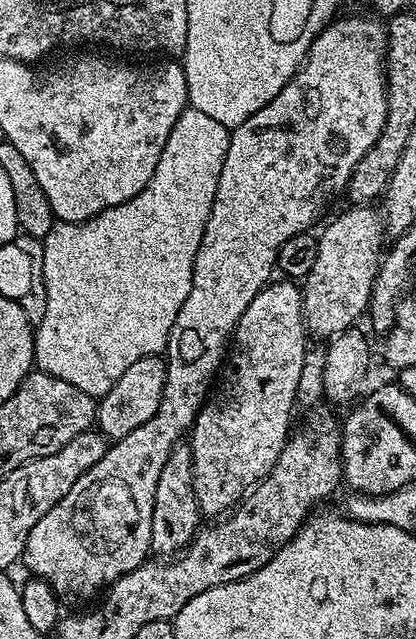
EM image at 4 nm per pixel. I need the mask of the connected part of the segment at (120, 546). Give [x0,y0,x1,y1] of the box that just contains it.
[23,16,387,599]

